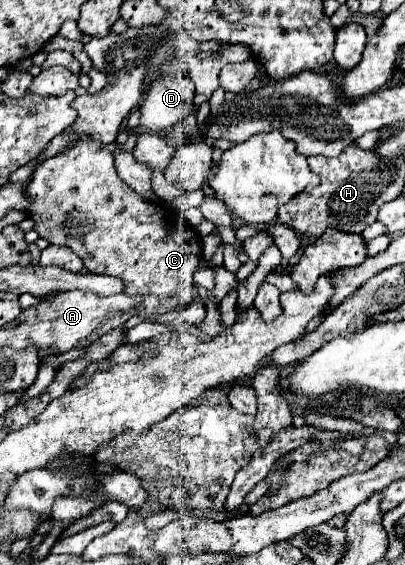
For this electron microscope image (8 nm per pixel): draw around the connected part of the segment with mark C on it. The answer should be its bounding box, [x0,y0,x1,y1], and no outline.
[26,138,202,312]

